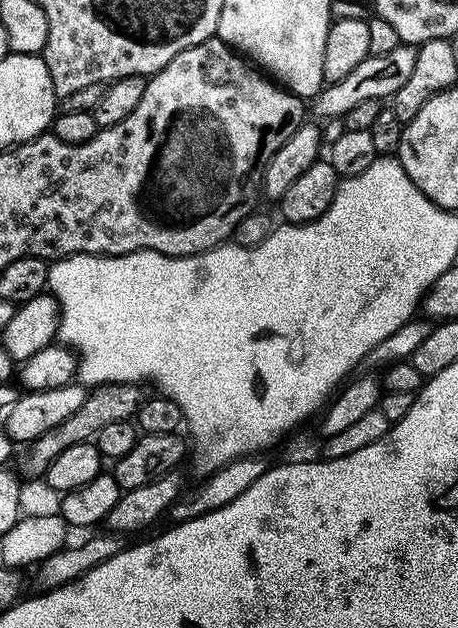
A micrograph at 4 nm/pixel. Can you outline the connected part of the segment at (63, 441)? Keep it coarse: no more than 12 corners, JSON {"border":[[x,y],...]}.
{"border":[[138,383],[95,385],[64,423],[30,446],[38,475],[107,423],[138,416]]}

